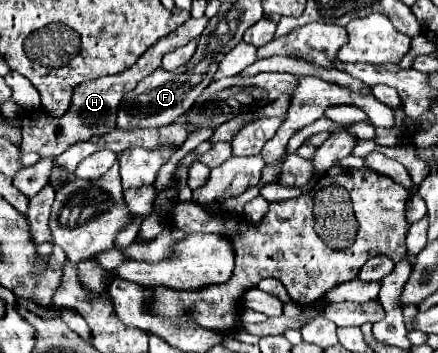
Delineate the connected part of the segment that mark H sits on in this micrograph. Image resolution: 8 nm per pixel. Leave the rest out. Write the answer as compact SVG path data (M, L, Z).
M189 18L183 26L179 26L173 34L161 38L161 42L155 42L135 64L133 68L109 76L109 78L97 78L93 82L83 82L81 86L77 86L77 90L73 90L73 102L69 106L69 110L61 116L61 118L53 118L53 116L45 116L45 112L37 110L31 114L25 114L21 118L21 126L23 126L23 144L21 150L25 152L39 152L43 158L45 156L53 156L57 158L63 150L67 150L69 146L73 146L79 140L89 140L95 136L105 136L107 132L117 128L117 110L119 110L119 102L123 100L123 96L133 90L137 86L139 80L143 80L147 74L155 72L161 66L161 58L179 48L185 46L189 40L201 36L201 32L205 30L207 18Z

